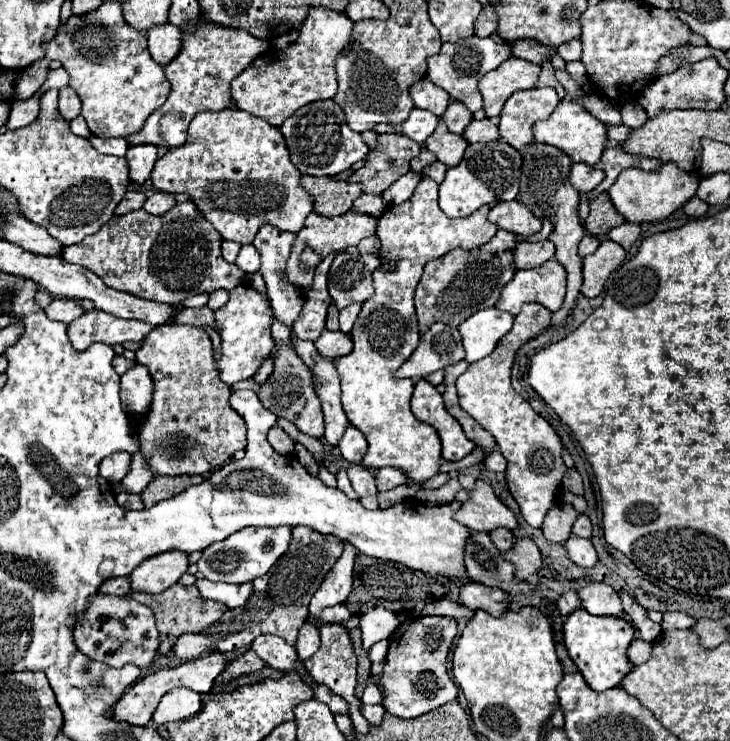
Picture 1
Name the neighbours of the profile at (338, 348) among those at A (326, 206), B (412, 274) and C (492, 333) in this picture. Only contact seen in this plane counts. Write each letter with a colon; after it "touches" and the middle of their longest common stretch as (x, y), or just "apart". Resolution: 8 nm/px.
A: apart
B: touches (347, 354)
C: apart

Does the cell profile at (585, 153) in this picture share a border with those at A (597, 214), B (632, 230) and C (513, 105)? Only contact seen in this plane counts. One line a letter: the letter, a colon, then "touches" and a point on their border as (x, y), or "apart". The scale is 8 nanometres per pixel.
A: apart
B: apart
C: touches (549, 114)

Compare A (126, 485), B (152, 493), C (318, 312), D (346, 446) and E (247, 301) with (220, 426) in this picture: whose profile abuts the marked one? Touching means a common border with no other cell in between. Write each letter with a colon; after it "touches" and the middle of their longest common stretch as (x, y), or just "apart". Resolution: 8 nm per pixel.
A: touches (146, 463)
B: touches (180, 475)
C: apart
D: apart
E: touches (217, 370)

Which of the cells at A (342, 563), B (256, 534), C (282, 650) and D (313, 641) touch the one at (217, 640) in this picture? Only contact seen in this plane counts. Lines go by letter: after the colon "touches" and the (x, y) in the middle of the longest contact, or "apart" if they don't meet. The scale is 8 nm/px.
A: touches (323, 578)
B: touches (278, 559)
C: touches (273, 635)
D: touches (298, 633)

